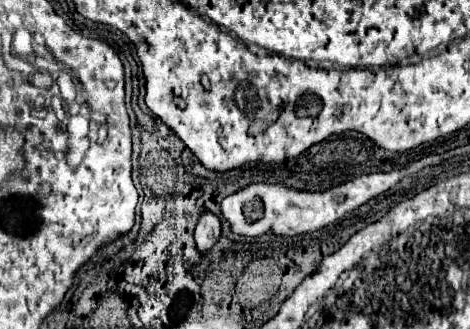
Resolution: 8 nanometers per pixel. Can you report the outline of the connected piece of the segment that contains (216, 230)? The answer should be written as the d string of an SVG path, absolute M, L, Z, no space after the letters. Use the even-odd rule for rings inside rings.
M205 212L199 222L197 222L197 228L195 228L195 246L201 254L209 252L209 248L215 246L215 242L219 240L221 236L221 222L215 214L211 212Z

